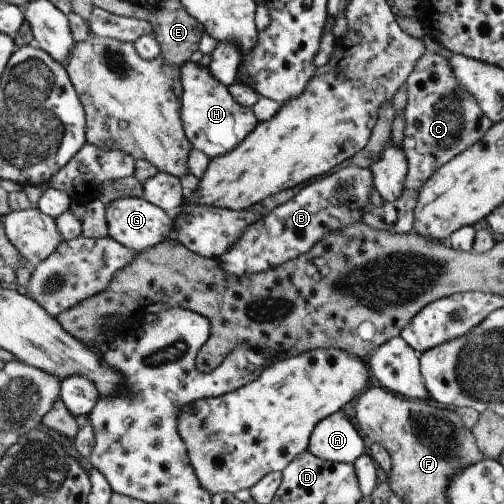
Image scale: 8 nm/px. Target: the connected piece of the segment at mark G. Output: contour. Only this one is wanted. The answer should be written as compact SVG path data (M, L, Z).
M122 197L113 200L106 207L106 220L109 236L118 244L131 248L137 253L160 244L173 230L173 220L168 214L143 197Z

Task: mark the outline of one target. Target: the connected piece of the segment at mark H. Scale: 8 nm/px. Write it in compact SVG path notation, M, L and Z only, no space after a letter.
M188 61L180 67L179 84L183 88L179 97L180 116L186 138L194 149L201 150L214 158L236 148L259 123L251 108L238 104L232 94L217 78L211 75L207 66Z

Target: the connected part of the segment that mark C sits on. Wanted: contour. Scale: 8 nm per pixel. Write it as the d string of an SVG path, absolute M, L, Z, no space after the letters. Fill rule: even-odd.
M424 53L405 84L408 86L409 97L404 110L406 127L401 145L408 163L404 190L393 201L384 201L380 206L371 202L366 204L362 218L370 228L392 234L412 232L413 208L424 183L436 169L467 151L473 144L480 143L486 132L493 127L493 122L483 113L477 100L456 78L449 60L437 53Z

